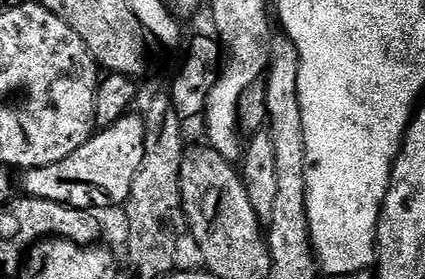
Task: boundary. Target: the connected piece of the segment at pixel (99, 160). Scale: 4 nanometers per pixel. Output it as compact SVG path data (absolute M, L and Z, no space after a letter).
M129 113L110 126L97 130L92 138L74 149L70 157L54 165L27 168L18 183L24 186L23 194L29 199L54 201L58 205L90 212L95 212L96 207L120 209L128 202L143 156L144 121L139 114Z

